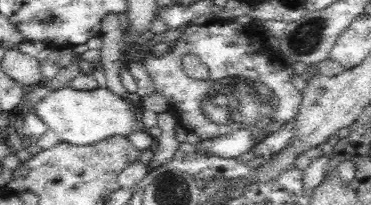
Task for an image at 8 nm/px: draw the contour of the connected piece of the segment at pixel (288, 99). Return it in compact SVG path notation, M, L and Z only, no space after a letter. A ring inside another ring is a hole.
M217 17L205 24L186 25L183 33L176 39L176 45L171 47L168 53L155 56L149 53L149 49L144 48L142 57L133 60L144 64L156 91L169 100L171 108L168 111L176 115L178 125L183 126L188 133L196 133L203 140L243 128L252 130L253 139L259 143L271 132L295 118L302 100L302 91L293 86L291 75L287 73L288 63L269 47L267 37L268 33L262 27L256 27L250 21ZM185 55L200 57L210 71L209 79L198 80L189 77L181 63Z

